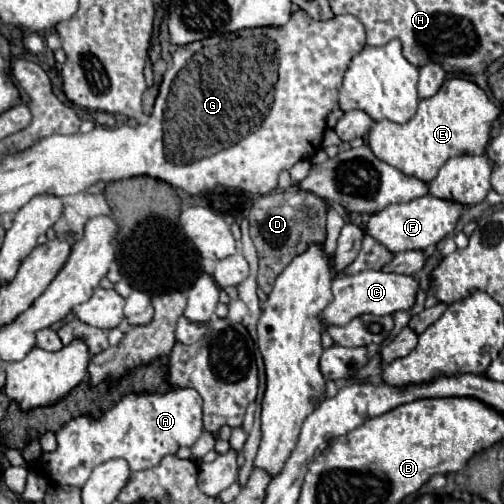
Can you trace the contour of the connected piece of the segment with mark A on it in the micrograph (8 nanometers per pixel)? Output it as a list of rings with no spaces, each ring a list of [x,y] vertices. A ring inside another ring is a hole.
[[[169,388],[165,394],[125,394],[113,408],[105,410],[101,418],[83,414],[71,418],[57,430],[57,450],[45,452],[47,474],[59,486],[81,488],[95,466],[113,458],[123,458],[131,472],[153,468],[163,456],[175,454],[181,446],[195,444],[203,432],[201,406],[203,400],[193,388]]]

